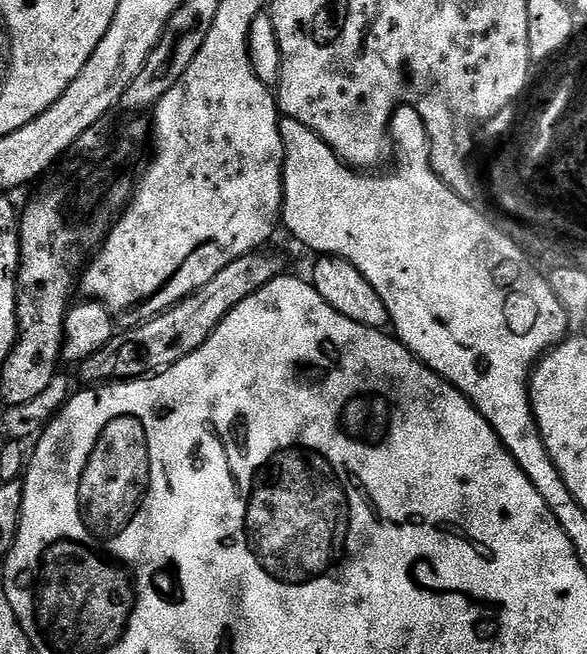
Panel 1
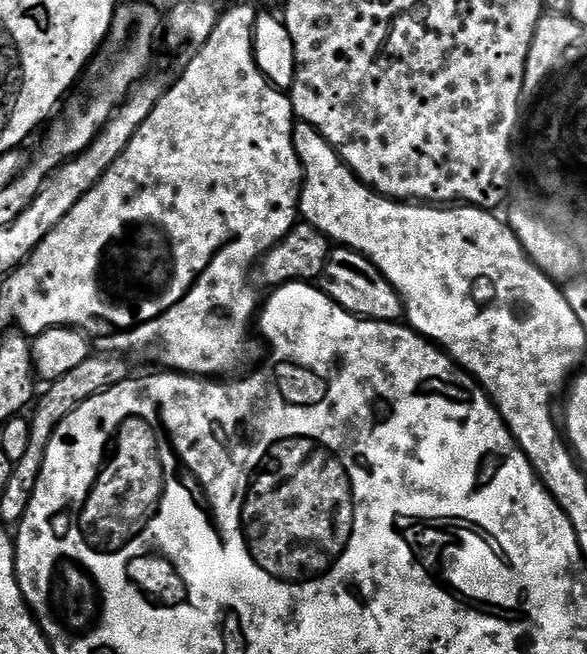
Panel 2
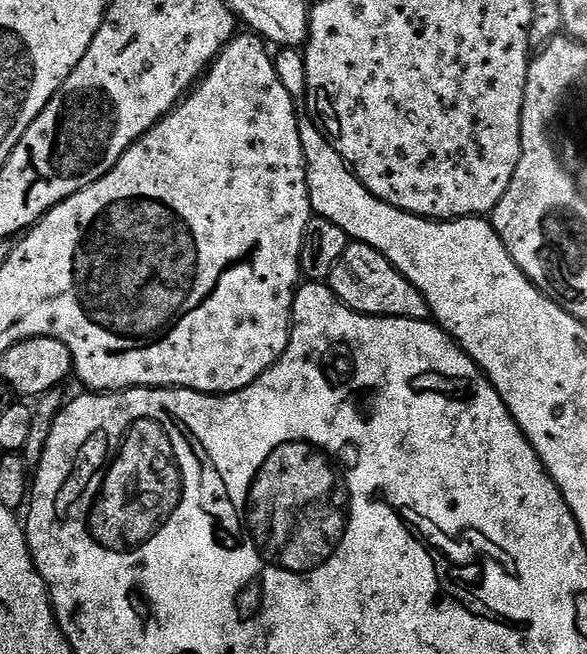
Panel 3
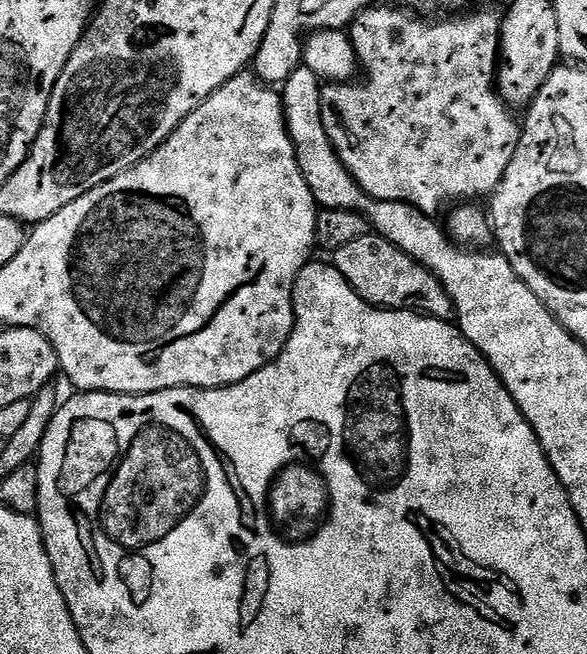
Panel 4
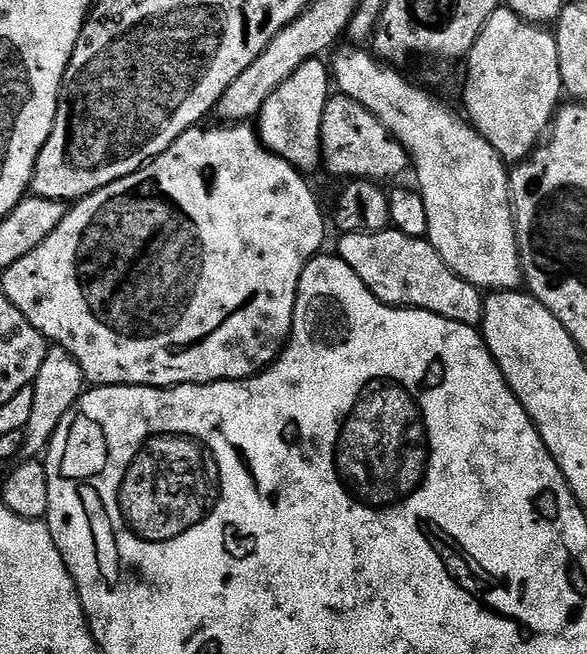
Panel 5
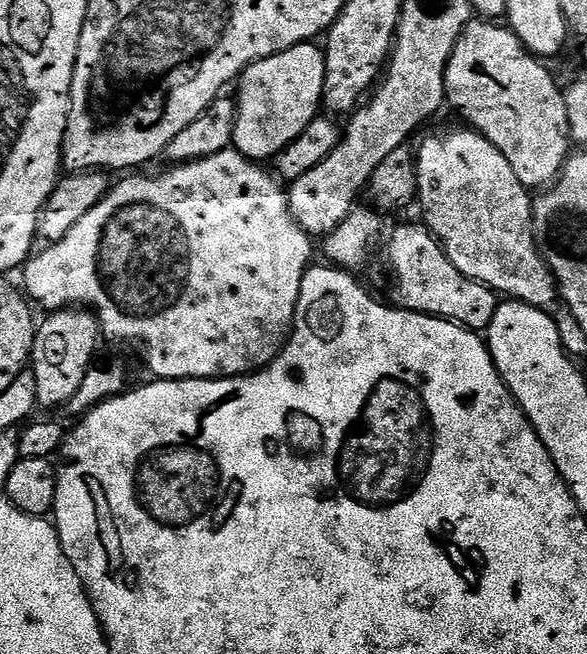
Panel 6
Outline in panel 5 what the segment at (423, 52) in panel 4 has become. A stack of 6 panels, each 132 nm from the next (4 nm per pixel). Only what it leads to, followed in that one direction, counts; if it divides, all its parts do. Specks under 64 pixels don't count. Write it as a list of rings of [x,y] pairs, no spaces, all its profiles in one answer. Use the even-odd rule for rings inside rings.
[[[339,94],[329,99],[322,114],[320,155],[323,171],[328,171],[332,176],[344,176],[343,178],[385,182],[384,180],[392,180],[410,168],[408,151],[388,133],[386,126],[382,126],[382,122],[378,122],[378,118],[374,118],[366,106],[354,102],[349,96]]]

